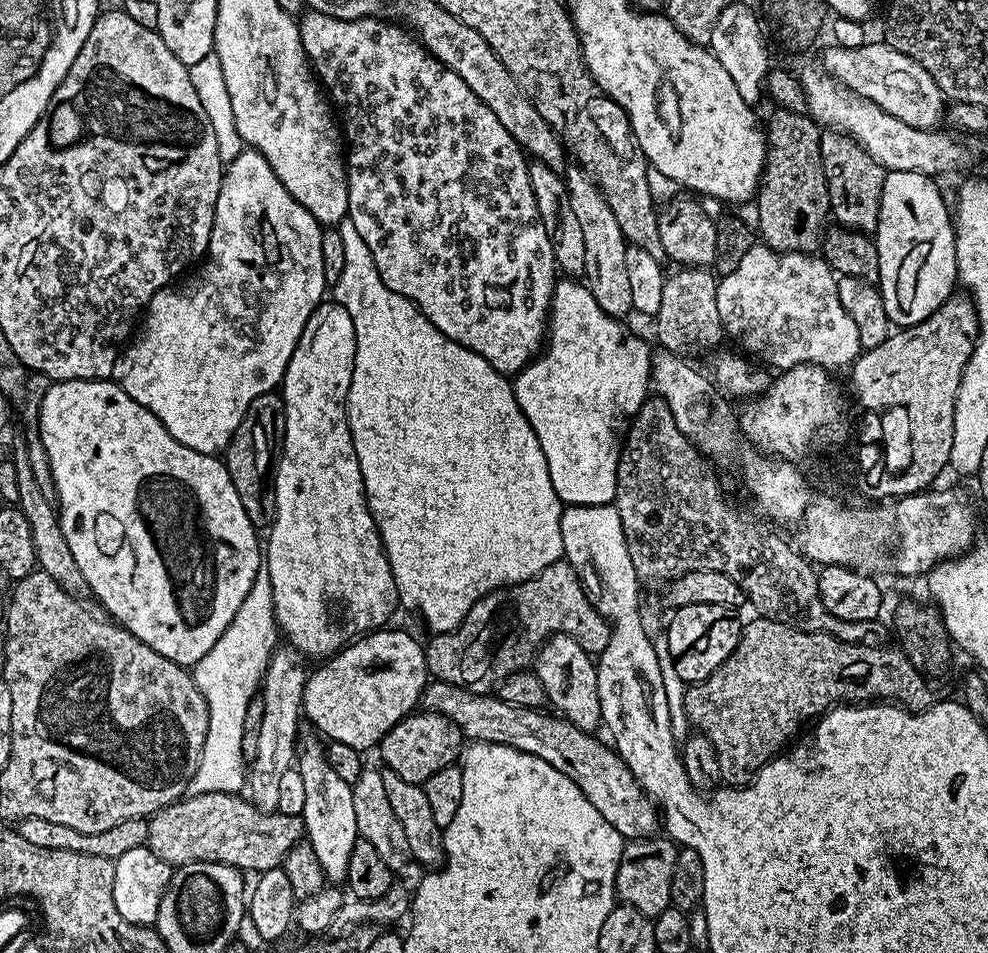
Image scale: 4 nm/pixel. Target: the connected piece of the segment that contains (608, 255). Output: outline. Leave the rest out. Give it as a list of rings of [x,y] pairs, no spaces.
[[[569,167],[566,172],[566,183],[570,206],[574,209],[586,246],[583,279],[594,294],[594,302],[598,302],[598,306],[602,306],[606,314],[617,318],[627,317],[627,312],[633,311],[630,277],[626,270],[626,250],[630,245],[625,240],[622,229],[618,227],[614,214],[610,211],[610,202],[606,202],[602,190],[583,168]]]

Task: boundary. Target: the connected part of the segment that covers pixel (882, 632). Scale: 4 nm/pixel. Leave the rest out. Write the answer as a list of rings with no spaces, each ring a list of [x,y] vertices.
[[[649,395],[638,414],[632,418],[628,434],[624,437],[624,447],[620,449],[614,501],[622,518],[626,546],[634,562],[636,577],[641,582],[645,585],[664,586],[694,570],[718,570],[718,574],[726,574],[726,578],[734,578],[734,582],[738,582],[747,603],[752,603],[761,617],[777,620],[800,631],[833,635],[846,643],[870,644],[889,639],[887,636],[890,628],[885,621],[885,625],[883,624],[883,619],[846,622],[846,618],[834,618],[834,614],[830,614],[830,610],[822,606],[822,598],[818,594],[817,569],[812,561],[807,560],[803,552],[791,543],[788,545],[774,529],[767,528],[762,521],[755,520],[752,516],[743,516],[724,497],[724,492],[720,489],[719,482],[712,477],[712,468],[707,463],[709,461],[700,449],[686,438],[686,434],[682,434],[682,430],[678,430],[678,422],[674,422],[670,406],[662,397]]]

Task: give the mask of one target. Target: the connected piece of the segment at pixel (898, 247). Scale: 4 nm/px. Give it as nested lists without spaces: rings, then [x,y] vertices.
[[[888,172],[882,186],[880,217],[874,233],[874,243],[878,250],[878,287],[880,297],[886,306],[886,314],[893,325],[908,328],[922,322],[942,306],[957,287],[956,275],[956,234],[954,220],[950,215],[950,206],[944,202],[937,181],[930,176],[917,172]]]

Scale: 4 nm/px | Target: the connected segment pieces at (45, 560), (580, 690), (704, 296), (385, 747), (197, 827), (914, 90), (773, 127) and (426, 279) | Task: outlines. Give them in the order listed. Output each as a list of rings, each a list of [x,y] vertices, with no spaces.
[[[16,438],[13,442],[10,459],[18,470],[18,507],[26,518],[26,522],[30,522],[30,534],[34,537],[34,552],[39,571],[50,574],[50,578],[54,578],[54,582],[58,582],[62,590],[73,594],[87,593],[86,578],[82,578],[82,570],[78,570],[78,562],[74,562],[74,553],[70,551],[70,546],[66,546],[66,534],[62,534],[57,505],[46,502],[46,497],[42,495],[38,481],[30,470],[30,457],[26,454],[24,439]]]
[[[564,632],[554,634],[547,642],[541,646],[536,653],[534,670],[544,687],[544,694],[549,705],[553,704],[555,711],[563,719],[568,720],[574,726],[581,728],[583,732],[595,733],[596,727],[601,727],[600,719],[600,699],[598,698],[598,674],[596,673],[597,661],[585,650],[582,645],[572,636],[567,636]]]
[[[681,267],[676,273],[669,275],[662,286],[662,306],[658,306],[658,314],[654,317],[656,324],[656,344],[665,348],[667,352],[677,354],[687,353],[687,348],[695,344],[716,344],[725,339],[724,327],[718,318],[718,302],[716,301],[716,286],[718,280],[708,268]]]
[[[417,710],[402,722],[393,726],[378,745],[378,753],[384,759],[383,767],[398,774],[405,782],[423,785],[438,770],[451,768],[461,759],[466,748],[466,737],[457,724],[437,712]]]
[[[215,792],[214,794],[185,795],[175,804],[167,804],[148,820],[147,847],[158,858],[168,864],[179,866],[191,864],[194,860],[213,860],[229,864],[241,870],[253,868],[256,874],[261,874],[271,868],[283,865],[286,854],[295,844],[305,839],[304,821],[299,816],[282,814],[281,812],[262,812],[251,799],[234,792]]]
[[[857,43],[854,48],[831,46],[824,52],[822,67],[839,84],[844,84],[854,94],[874,102],[884,112],[901,118],[907,125],[918,129],[936,128],[946,114],[946,97],[930,74],[914,58],[894,50],[889,44]]]
[[[776,106],[766,116],[766,139],[768,156],[764,159],[764,172],[760,175],[760,186],[756,190],[754,203],[758,210],[758,236],[775,252],[815,253],[821,247],[830,220],[830,194],[826,182],[826,170],[822,166],[820,145],[821,125],[803,112],[791,112]]]
[[[311,10],[305,11],[303,15],[299,17],[298,23],[300,25],[300,41],[304,47],[304,53],[308,55],[313,73],[318,77],[319,83],[326,89],[327,95],[331,97],[334,104],[334,99],[336,99],[337,105],[335,104],[335,107],[337,109],[340,107],[341,110],[344,111],[344,120],[342,116],[342,132],[346,137],[346,167],[348,170],[348,215],[346,219],[350,222],[354,222],[354,230],[358,230],[358,234],[362,237],[362,242],[366,242],[366,246],[370,246],[370,254],[374,258],[374,266],[378,270],[382,282],[386,282],[386,286],[390,286],[390,290],[394,290],[394,294],[402,294],[402,298],[406,298],[412,304],[416,305],[423,316],[425,316],[442,335],[446,338],[450,338],[454,342],[458,342],[462,346],[466,346],[470,350],[474,350],[474,354],[486,358],[486,362],[490,362],[490,366],[494,366],[494,370],[508,374],[513,370],[523,368],[529,360],[533,359],[534,351],[532,352],[532,347],[536,344],[536,324],[543,325],[545,323],[546,313],[548,309],[552,307],[552,291],[556,289],[556,282],[558,279],[556,259],[552,253],[548,231],[546,230],[546,226],[542,226],[542,218],[538,214],[538,202],[534,198],[534,190],[530,190],[530,174],[528,173],[528,165],[530,163],[529,157],[522,151],[516,139],[508,133],[506,126],[502,126],[502,122],[498,122],[494,110],[490,110],[490,106],[483,104],[474,94],[474,90],[470,90],[470,86],[466,86],[466,82],[462,82],[462,78],[458,78],[458,74],[454,74],[454,70],[450,70],[442,62],[438,62],[435,56],[431,56],[431,54],[424,49],[424,45],[416,39],[413,33],[405,30],[399,23],[385,22],[380,18],[339,20],[333,16],[327,16],[321,12],[314,12]]]

